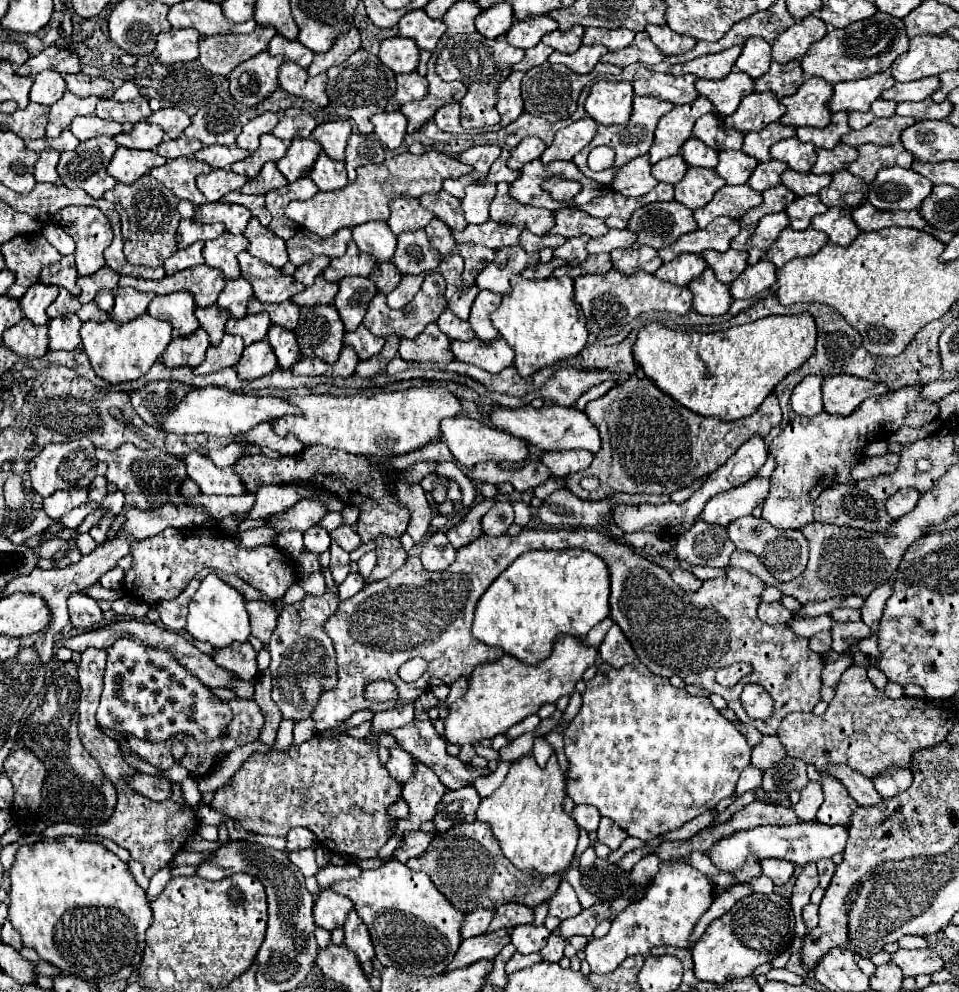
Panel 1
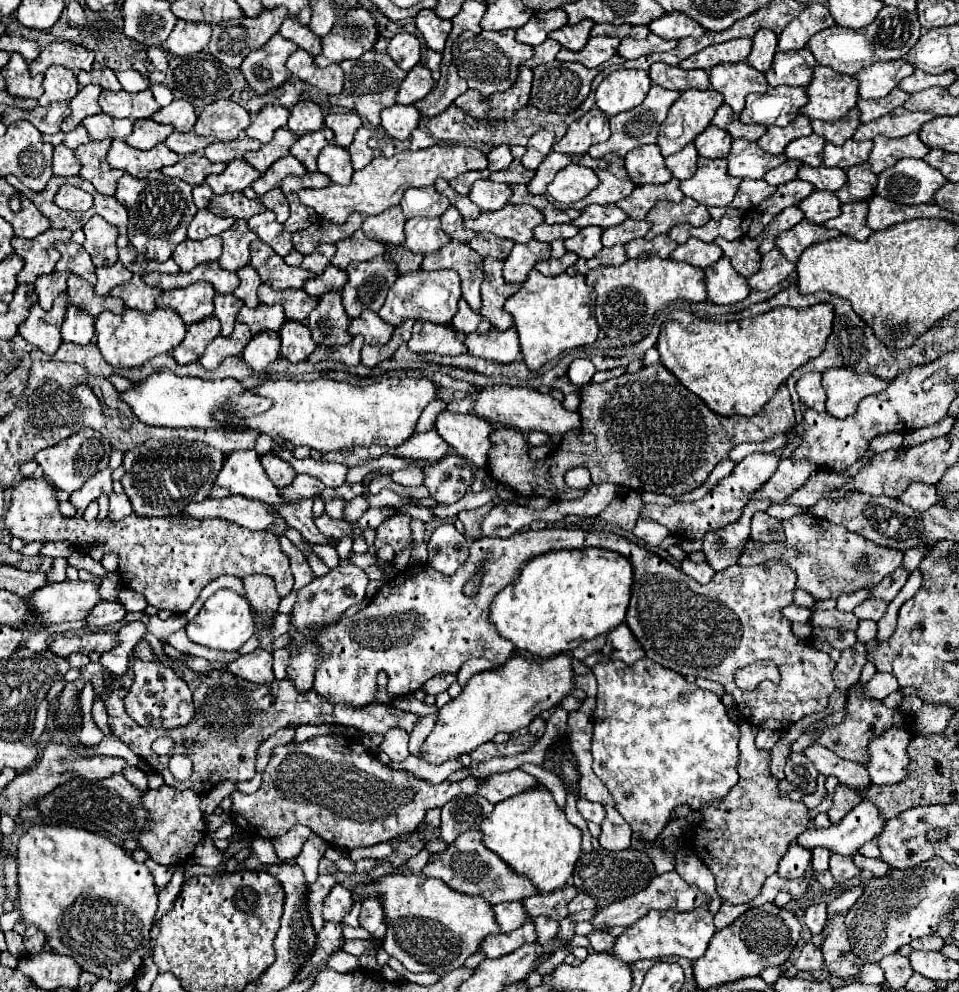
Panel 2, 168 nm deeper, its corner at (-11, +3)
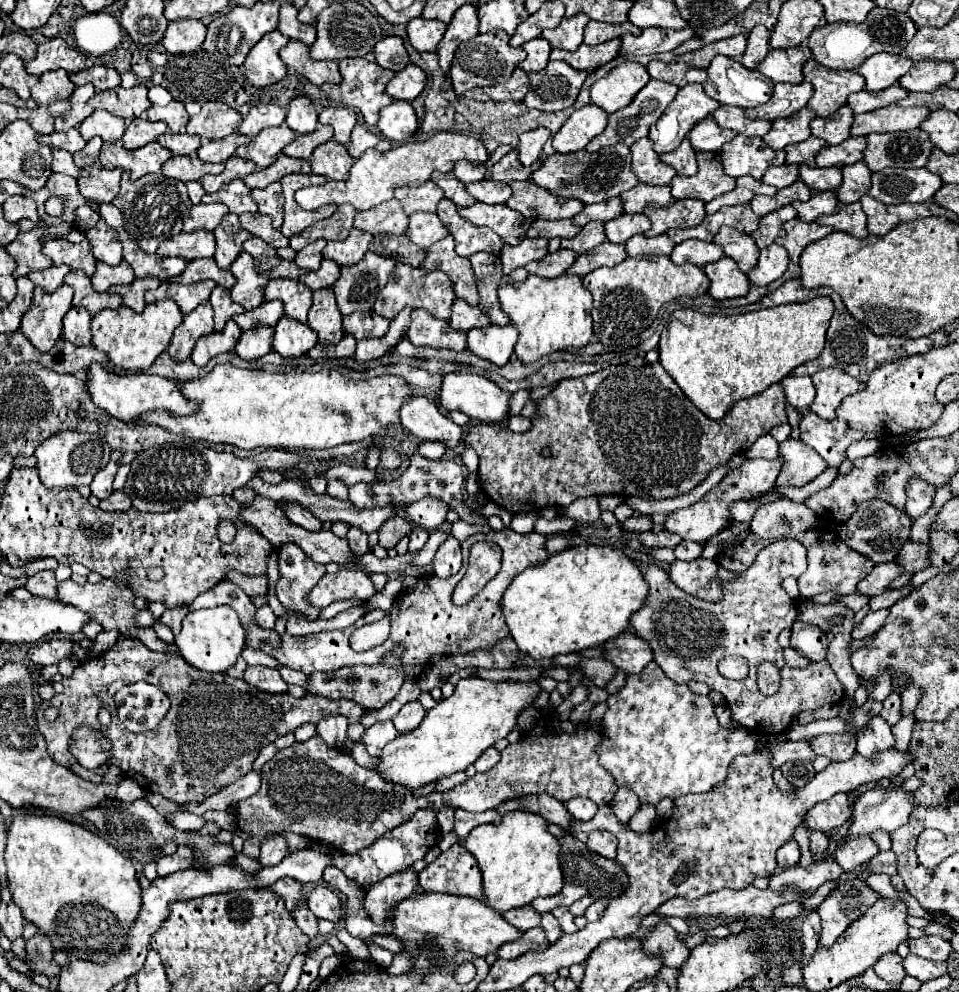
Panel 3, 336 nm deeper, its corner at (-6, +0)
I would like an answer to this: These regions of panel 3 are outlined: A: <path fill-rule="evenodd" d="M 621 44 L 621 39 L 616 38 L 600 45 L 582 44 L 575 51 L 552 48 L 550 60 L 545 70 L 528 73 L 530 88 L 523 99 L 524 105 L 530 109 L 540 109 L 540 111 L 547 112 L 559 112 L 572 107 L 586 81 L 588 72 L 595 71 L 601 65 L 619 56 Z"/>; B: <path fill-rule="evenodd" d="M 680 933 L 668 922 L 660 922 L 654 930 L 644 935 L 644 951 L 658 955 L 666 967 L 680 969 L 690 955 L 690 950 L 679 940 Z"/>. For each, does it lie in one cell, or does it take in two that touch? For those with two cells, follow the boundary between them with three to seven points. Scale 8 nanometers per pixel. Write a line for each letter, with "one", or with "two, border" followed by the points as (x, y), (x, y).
A: two, border (550, 60), (560, 59), (568, 62), (574, 68), (587, 72)
B: one

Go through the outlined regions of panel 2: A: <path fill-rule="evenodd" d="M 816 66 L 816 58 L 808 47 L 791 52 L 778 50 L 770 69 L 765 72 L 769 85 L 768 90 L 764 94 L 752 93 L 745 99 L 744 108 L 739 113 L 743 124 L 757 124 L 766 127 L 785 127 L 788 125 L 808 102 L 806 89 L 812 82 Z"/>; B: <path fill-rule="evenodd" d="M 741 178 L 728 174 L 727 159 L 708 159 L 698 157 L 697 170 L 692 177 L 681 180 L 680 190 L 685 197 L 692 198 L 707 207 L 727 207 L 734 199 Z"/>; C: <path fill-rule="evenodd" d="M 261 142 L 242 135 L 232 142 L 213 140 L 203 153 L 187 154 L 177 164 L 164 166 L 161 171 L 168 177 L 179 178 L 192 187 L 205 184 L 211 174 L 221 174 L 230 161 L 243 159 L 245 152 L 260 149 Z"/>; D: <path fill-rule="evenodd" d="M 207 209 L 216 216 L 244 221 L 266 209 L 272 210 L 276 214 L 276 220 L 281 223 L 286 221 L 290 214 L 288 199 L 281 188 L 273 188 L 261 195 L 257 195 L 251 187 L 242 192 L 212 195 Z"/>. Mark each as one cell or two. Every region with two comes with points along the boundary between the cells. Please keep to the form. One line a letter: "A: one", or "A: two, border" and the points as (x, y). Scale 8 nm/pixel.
A: two, border (769, 87), (787, 84), (801, 86), (805, 89)
B: one
C: two, border (202, 153), (211, 161), (226, 164)
D: two, border (241, 193), (248, 198), (258, 200), (267, 208)

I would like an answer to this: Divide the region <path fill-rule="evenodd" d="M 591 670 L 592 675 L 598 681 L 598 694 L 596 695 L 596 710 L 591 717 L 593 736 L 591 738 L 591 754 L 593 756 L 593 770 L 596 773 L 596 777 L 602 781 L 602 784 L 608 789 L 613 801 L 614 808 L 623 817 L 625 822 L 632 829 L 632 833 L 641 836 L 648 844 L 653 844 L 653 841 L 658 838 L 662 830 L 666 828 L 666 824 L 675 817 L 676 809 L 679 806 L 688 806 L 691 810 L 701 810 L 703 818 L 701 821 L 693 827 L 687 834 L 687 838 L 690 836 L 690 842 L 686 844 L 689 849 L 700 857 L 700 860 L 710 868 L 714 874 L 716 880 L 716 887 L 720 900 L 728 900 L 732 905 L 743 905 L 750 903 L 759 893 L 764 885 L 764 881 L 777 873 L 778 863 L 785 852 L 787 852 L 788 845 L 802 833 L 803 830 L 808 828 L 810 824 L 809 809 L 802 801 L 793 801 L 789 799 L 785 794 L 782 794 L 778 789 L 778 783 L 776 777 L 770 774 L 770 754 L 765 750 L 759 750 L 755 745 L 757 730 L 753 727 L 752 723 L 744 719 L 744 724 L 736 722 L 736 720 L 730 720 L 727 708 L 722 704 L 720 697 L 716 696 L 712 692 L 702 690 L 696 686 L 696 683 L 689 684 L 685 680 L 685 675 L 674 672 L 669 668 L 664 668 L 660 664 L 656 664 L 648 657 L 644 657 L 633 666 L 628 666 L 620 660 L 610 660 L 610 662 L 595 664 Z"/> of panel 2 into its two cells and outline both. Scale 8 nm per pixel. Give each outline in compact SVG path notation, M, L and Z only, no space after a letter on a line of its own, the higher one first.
M644 657L633 666L628 666L620 660L610 660L610 662L595 664L591 670L592 675L598 681L598 694L596 695L596 710L591 717L593 736L591 738L591 754L593 756L593 770L596 777L602 781L602 784L608 789L613 801L614 808L623 817L625 822L632 829L632 833L641 836L648 844L658 838L662 830L666 828L666 824L675 817L676 809L679 806L688 806L691 810L701 810L706 806L712 805L713 801L723 799L728 792L736 785L739 780L738 763L740 760L739 741L741 732L736 720L730 720L727 708L722 704L720 697L712 692L702 690L696 686L696 683L689 684L685 680L685 675L674 672L669 668L664 668L660 664L656 664L648 657Z
M744 719L743 721L744 724L741 721L738 722L741 732L740 760L737 769L739 780L726 797L701 808L703 818L688 832L687 838L690 836L690 842L686 844L714 874L720 900L728 900L732 905L750 903L750 900L760 893L764 881L777 873L778 863L787 852L788 845L796 841L799 834L810 824L809 809L804 802L795 802L778 789L779 781L770 774L771 757L769 752L759 750L754 743L758 729L753 727L748 720Z

